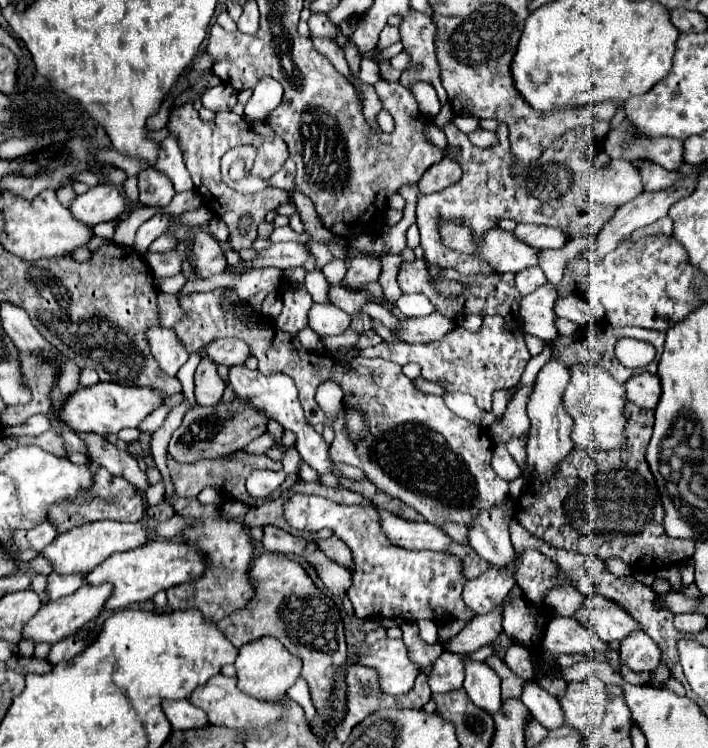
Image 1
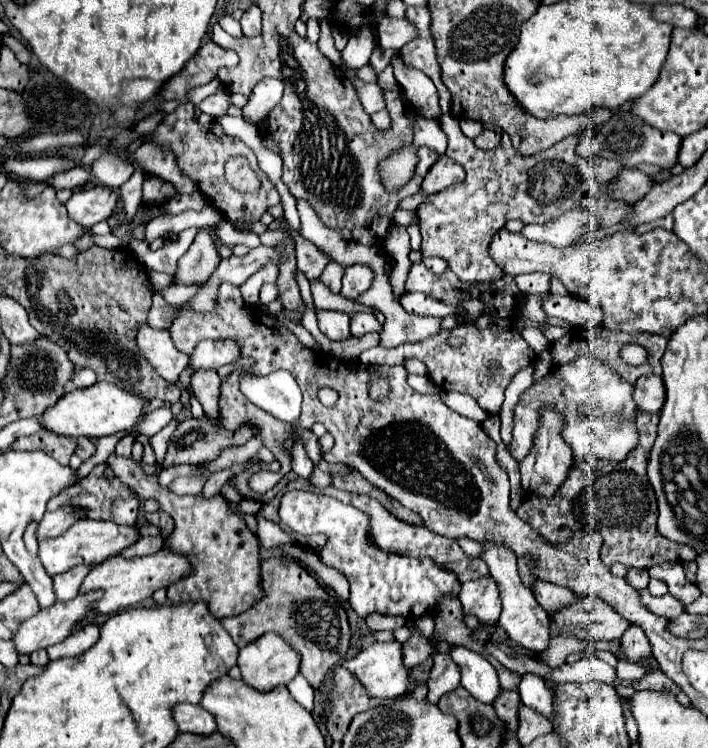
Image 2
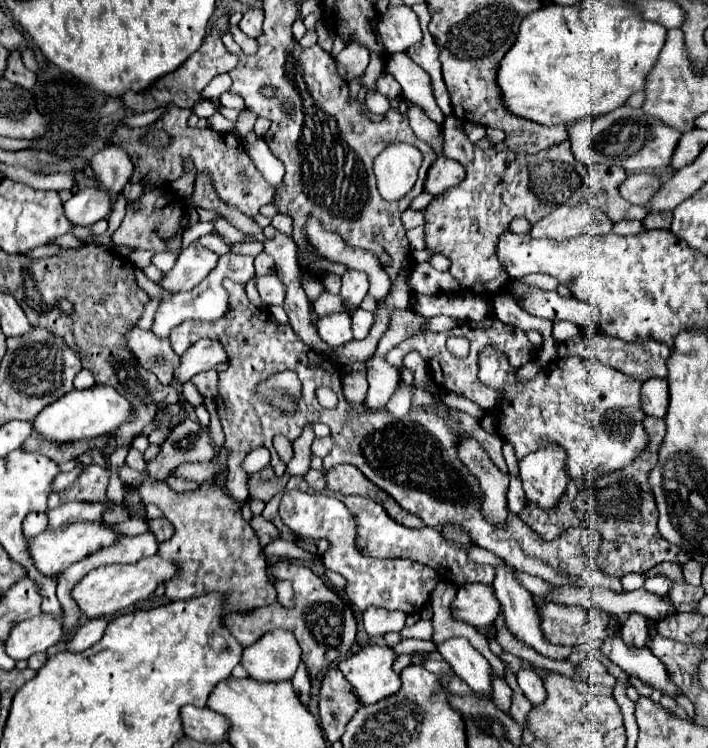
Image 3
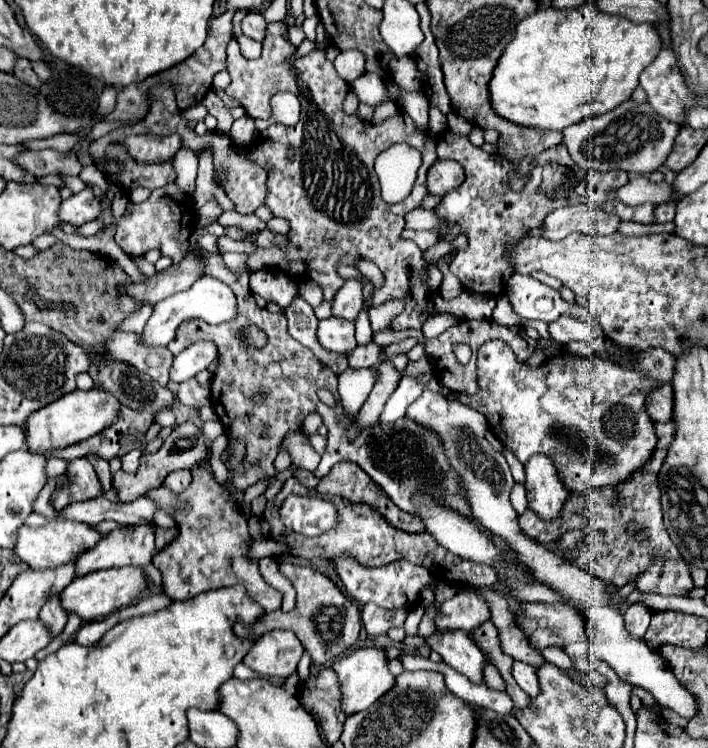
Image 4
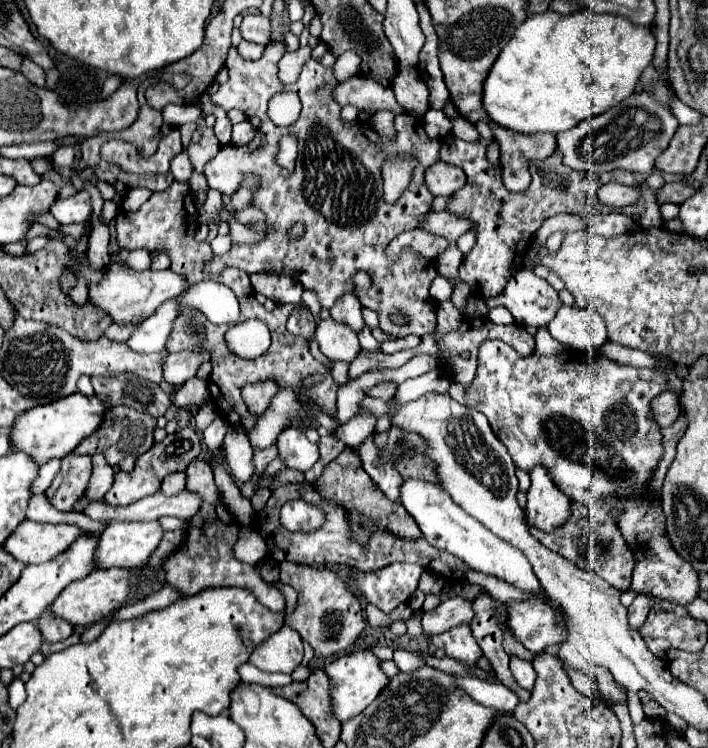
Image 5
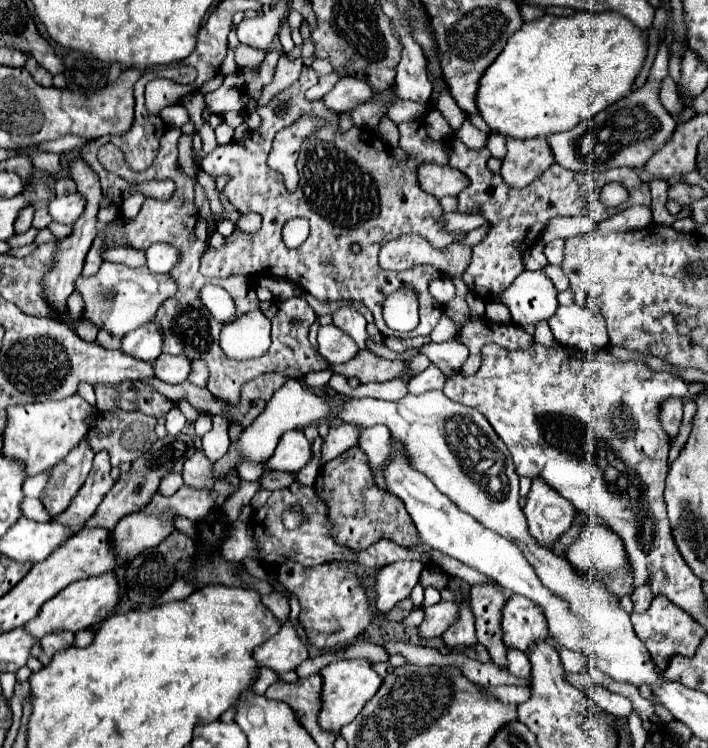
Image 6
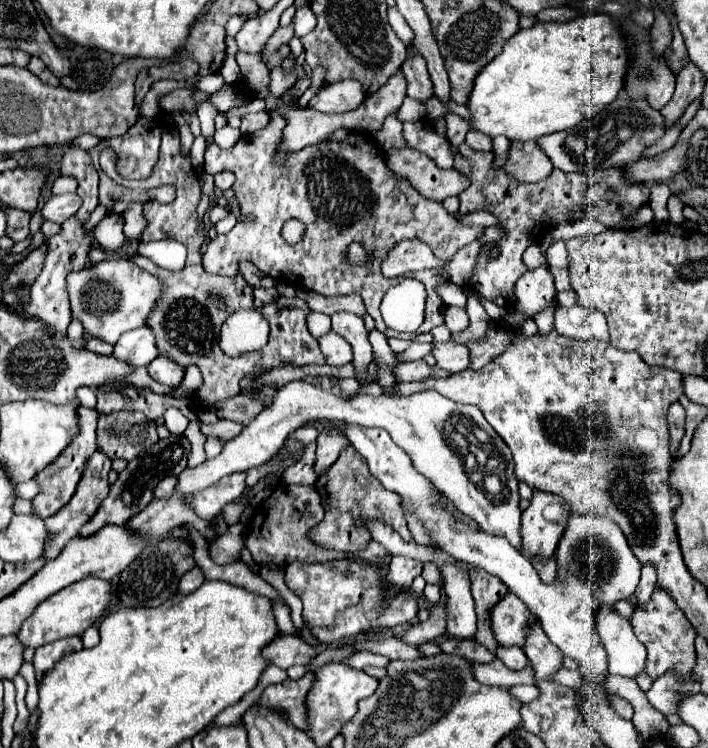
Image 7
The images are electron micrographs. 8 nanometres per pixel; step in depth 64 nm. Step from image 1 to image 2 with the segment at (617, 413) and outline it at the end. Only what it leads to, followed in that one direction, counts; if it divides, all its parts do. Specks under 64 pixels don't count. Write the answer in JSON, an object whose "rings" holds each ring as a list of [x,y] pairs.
{"rings":[[[576,358],[564,366],[554,366],[548,378],[530,386],[520,396],[514,412],[516,424],[510,442],[510,454],[516,458],[516,462],[522,462],[532,446],[534,432],[538,430],[538,406],[544,404],[556,406],[556,410],[564,416],[564,440],[572,448],[574,462],[590,456],[624,460],[624,456],[636,446],[636,404],[632,400],[632,384],[620,380],[620,376],[606,364]]]}

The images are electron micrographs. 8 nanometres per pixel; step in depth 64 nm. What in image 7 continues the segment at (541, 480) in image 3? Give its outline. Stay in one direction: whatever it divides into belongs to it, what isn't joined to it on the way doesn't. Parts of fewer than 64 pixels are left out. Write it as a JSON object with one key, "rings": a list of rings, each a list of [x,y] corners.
{"rings":[[[534,490],[530,506],[522,512],[522,542],[524,556],[552,556],[564,528],[568,524],[570,510],[560,496]]]}

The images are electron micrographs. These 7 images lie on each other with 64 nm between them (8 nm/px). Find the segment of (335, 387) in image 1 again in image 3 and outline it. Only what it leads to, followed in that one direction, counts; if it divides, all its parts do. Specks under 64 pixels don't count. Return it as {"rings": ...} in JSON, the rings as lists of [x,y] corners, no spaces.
{"rings":[[[327,387],[319,388],[316,391],[318,402],[327,409],[333,409],[337,406],[338,398],[335,392]]]}

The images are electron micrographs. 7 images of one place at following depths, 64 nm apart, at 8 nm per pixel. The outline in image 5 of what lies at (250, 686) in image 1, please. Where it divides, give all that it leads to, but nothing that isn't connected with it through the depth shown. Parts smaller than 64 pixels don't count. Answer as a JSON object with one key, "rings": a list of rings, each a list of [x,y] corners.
{"rings":[[[284,626],[282,630],[268,636],[260,646],[256,646],[248,662],[262,672],[292,674],[292,670],[302,662],[302,656],[304,648],[298,632]]]}

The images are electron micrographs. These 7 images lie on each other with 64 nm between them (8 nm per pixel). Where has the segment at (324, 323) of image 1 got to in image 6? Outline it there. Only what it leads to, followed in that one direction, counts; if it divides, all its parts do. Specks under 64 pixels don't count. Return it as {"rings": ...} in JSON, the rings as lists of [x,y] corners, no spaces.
{"rings":[[[328,324],[320,326],[318,330],[318,352],[330,362],[330,364],[344,364],[352,360],[358,354],[356,342],[338,326]]]}

